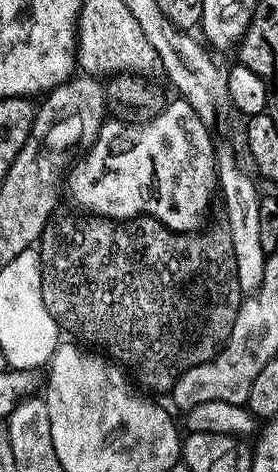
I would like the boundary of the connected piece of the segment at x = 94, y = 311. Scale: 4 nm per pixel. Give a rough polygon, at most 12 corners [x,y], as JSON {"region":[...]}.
{"region":[[48,222],[49,316],[144,391],[213,360],[226,224]]}

